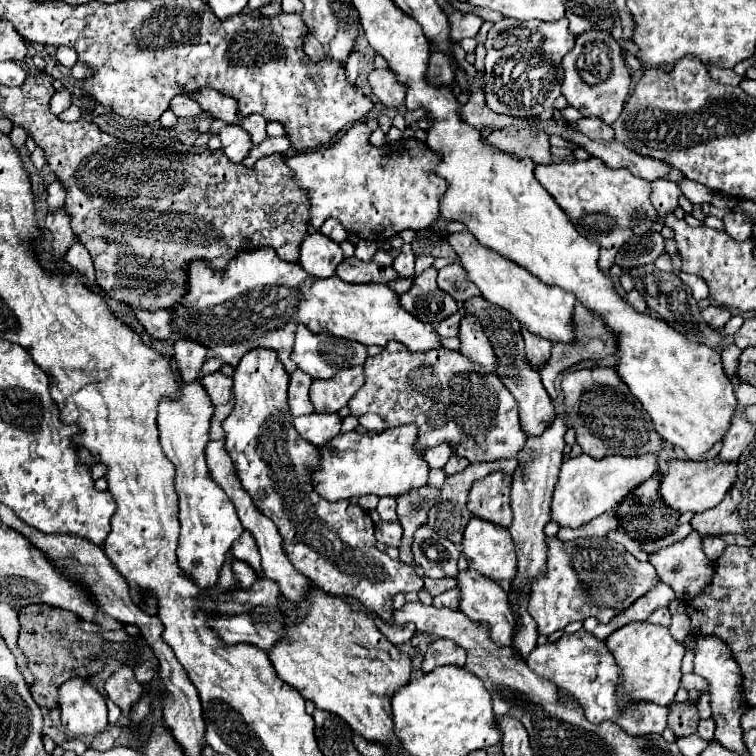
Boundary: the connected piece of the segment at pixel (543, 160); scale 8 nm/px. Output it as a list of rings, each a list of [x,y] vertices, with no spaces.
[[[495,130],[487,136],[487,144],[511,154],[513,158],[531,158],[535,164],[551,164],[549,136],[535,130]]]

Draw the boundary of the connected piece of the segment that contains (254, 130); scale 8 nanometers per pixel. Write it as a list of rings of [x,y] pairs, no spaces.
[[[259,114],[245,116],[245,118],[241,118],[237,124],[243,126],[243,128],[251,134],[253,144],[261,144],[261,142],[267,138],[267,134],[265,134],[265,124],[267,124],[267,122],[265,122],[265,118],[259,116]]]

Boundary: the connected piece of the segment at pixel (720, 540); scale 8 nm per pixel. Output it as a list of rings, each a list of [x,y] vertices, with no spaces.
[[[723,534],[723,536],[705,536],[703,538],[703,550],[705,550],[705,556],[709,560],[715,560],[719,558],[719,554],[723,552],[725,546],[731,546],[731,544],[743,544],[745,547],[750,547],[755,542],[745,536],[735,536],[735,534]]]

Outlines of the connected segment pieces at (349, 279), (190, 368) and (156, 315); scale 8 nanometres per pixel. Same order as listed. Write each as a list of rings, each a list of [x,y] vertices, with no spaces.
[[[345,258],[337,270],[337,276],[347,284],[389,284],[397,278],[391,266],[361,262],[357,258]]]
[[[181,336],[175,342],[175,362],[177,362],[177,368],[185,382],[197,380],[201,376],[199,372],[205,362],[205,356],[207,356],[207,348],[191,338]]]
[[[135,310],[137,320],[145,326],[145,330],[159,340],[167,340],[173,336],[173,328],[171,328],[171,314],[169,310],[161,310],[161,312],[147,312],[147,310]]]

